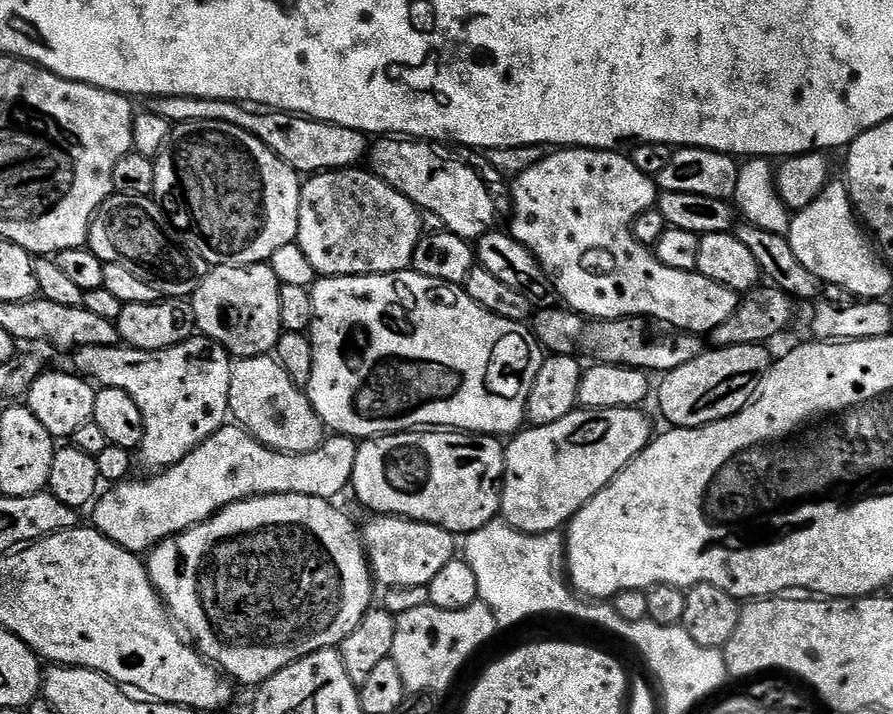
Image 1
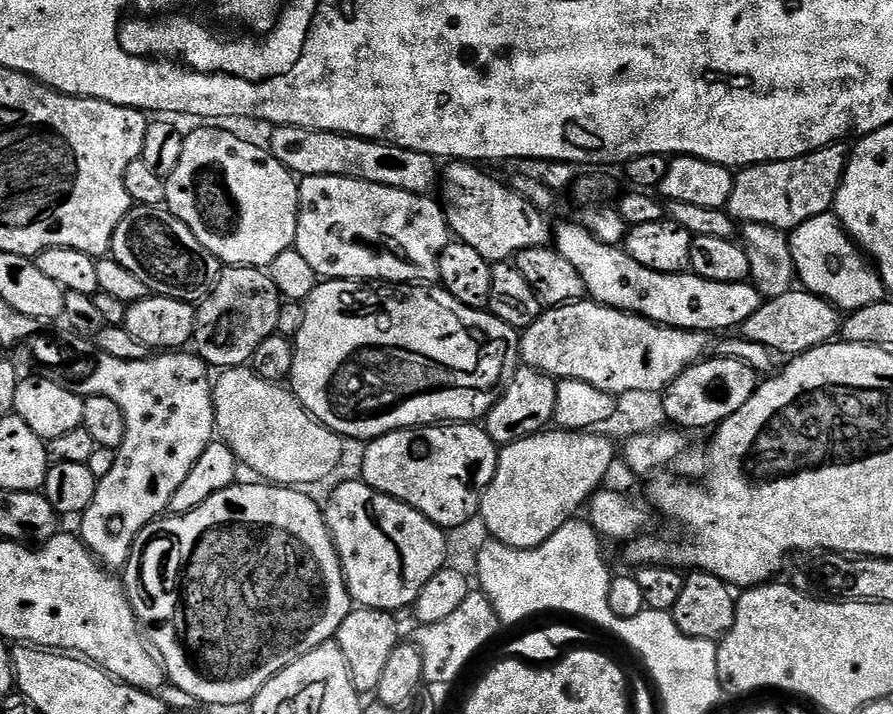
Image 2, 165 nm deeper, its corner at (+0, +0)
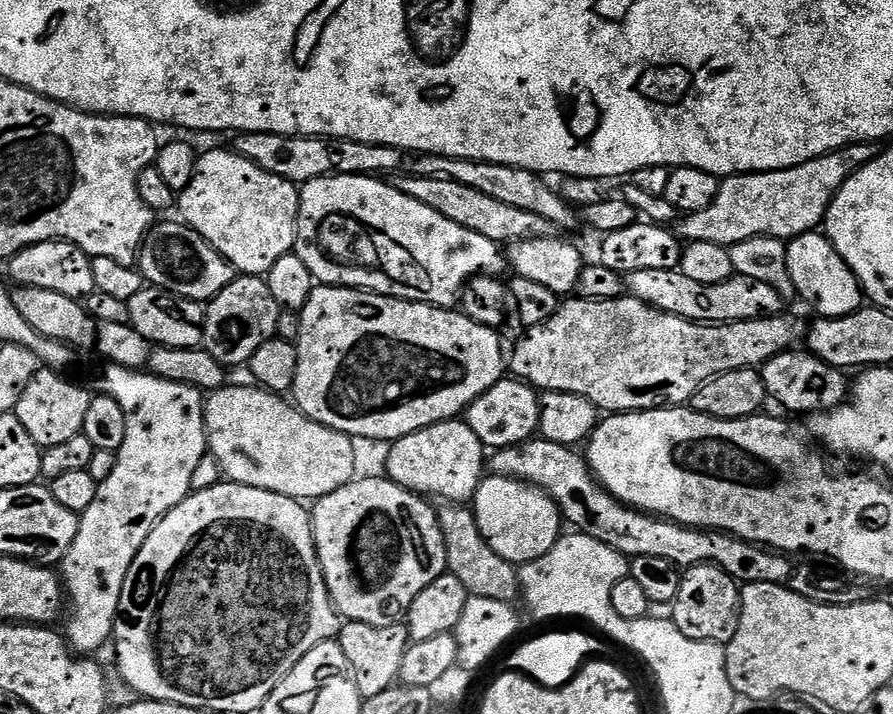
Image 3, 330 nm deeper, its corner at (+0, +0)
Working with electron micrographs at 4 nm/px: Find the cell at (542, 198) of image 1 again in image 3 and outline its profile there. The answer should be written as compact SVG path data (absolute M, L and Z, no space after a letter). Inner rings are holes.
M675 268L657 272L629 272L623 279L627 295L684 320L727 324L733 320L760 320L764 316L778 316L786 308L786 302L778 290L774 290L774 286L735 274L721 284L693 282Z

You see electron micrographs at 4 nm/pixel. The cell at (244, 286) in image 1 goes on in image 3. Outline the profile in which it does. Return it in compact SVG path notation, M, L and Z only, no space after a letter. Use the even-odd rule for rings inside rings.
M237 275L212 300L207 301L204 310L204 342L203 349L209 352L219 364L247 365L248 360L262 346L262 342L276 336L278 318L281 307L274 294L270 294L267 279L259 276Z

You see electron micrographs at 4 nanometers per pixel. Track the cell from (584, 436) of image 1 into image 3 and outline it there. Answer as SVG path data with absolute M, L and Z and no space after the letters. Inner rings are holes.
M485 475L470 501L470 507L478 530L490 550L494 550L494 554L502 559L509 560L513 566L523 566L542 558L562 535L562 517L556 504L542 489L533 488L523 480Z

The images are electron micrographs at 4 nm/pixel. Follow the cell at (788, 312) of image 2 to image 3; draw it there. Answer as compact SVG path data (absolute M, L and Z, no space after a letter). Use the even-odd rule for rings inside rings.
M623 295L616 300L585 300L583 298L568 298L561 303L549 320L546 320L527 329L525 336L516 344L516 349L510 352L510 372L515 379L523 380L531 384L537 390L550 392L569 392L585 396L597 409L608 414L617 412L642 412L646 408L666 408L669 406L684 406L691 401L693 394L699 390L710 378L714 378L723 372L738 370L739 368L759 369L770 358L774 358L779 352L791 349L796 340L796 324L788 317L788 314L778 316L764 316L760 320L733 320L727 324L709 324L695 320L684 320L669 312L663 312L657 308L651 308L646 302L636 300L633 296Z

